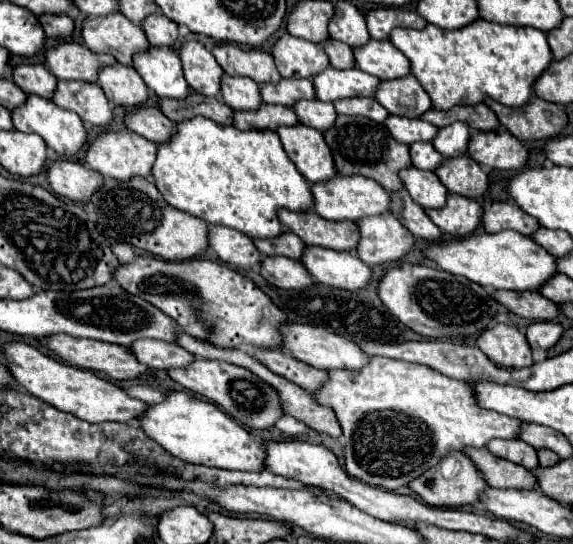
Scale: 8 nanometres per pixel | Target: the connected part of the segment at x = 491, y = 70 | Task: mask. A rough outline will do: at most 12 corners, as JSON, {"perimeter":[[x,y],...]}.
{"perimeter":[[481,18],[391,42],[437,110],[527,104],[545,32]]}

